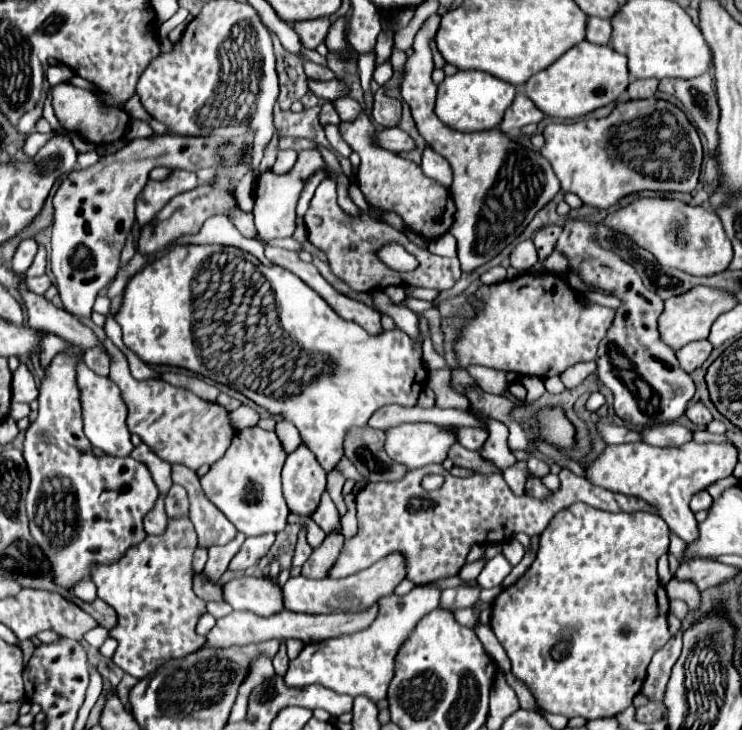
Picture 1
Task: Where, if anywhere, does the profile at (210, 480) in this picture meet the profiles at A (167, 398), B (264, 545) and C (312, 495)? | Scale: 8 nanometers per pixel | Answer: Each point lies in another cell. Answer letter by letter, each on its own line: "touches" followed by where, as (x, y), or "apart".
A: touches (225, 450)
B: touches (260, 534)
C: touches (281, 471)

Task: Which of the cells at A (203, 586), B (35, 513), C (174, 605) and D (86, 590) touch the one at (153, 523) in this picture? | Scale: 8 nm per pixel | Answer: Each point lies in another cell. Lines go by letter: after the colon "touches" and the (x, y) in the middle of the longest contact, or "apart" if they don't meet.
A: apart
B: touches (148, 512)
C: touches (162, 533)
D: apart

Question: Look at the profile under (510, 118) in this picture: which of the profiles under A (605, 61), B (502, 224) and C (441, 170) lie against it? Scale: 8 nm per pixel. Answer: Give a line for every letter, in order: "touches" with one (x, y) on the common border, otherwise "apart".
A: touches (533, 102)
B: touches (503, 132)
C: apart

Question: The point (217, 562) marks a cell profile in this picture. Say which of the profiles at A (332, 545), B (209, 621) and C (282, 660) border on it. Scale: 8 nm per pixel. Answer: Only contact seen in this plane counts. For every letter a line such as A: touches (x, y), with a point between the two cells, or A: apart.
A: apart
B: apart
C: apart

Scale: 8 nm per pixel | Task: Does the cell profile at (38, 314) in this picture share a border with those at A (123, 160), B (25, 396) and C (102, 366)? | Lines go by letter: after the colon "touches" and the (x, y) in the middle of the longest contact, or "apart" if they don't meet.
A: touches (69, 312)
B: apart
C: touches (92, 348)

